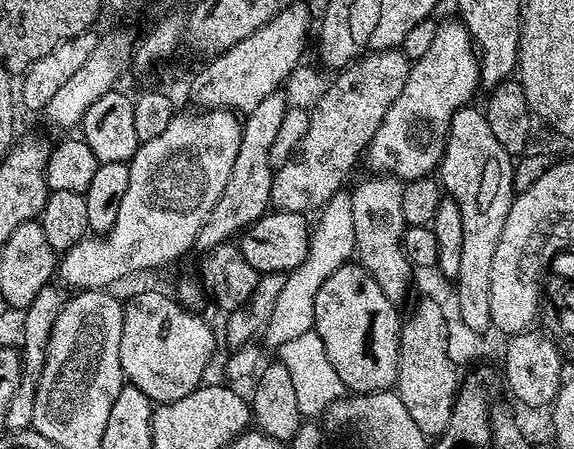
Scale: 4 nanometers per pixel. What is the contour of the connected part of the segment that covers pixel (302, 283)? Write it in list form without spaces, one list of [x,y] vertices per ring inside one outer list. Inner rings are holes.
[[[343,193],[333,196],[328,203],[323,204],[318,215],[319,228],[316,231],[314,228],[307,240],[307,259],[299,267],[286,272],[285,286],[281,289],[281,294],[273,305],[273,314],[269,317],[265,343],[274,349],[280,349],[286,342],[300,339],[314,328],[317,289],[321,289],[321,285],[333,272],[352,262],[356,254],[350,198]]]

